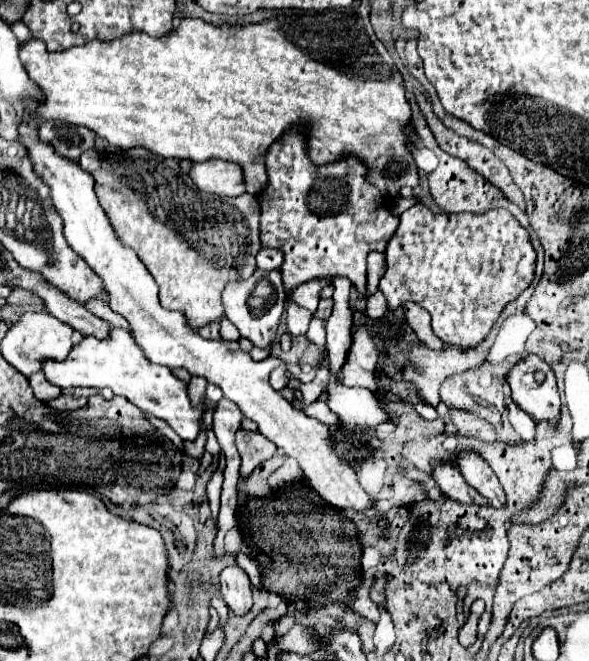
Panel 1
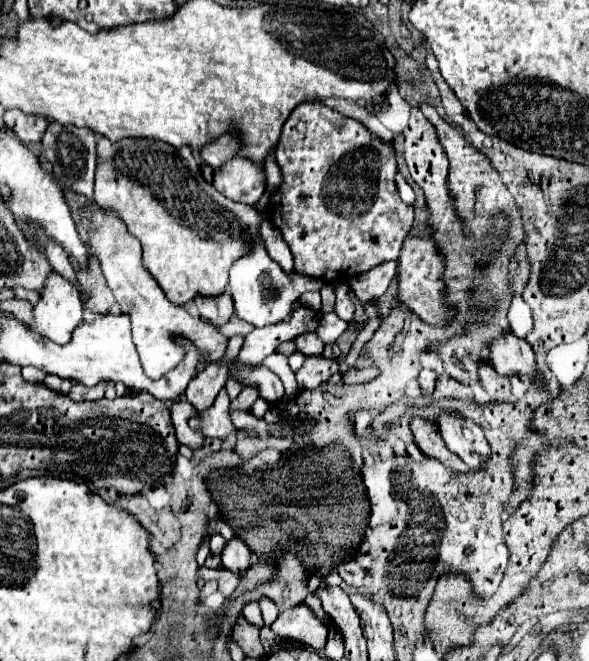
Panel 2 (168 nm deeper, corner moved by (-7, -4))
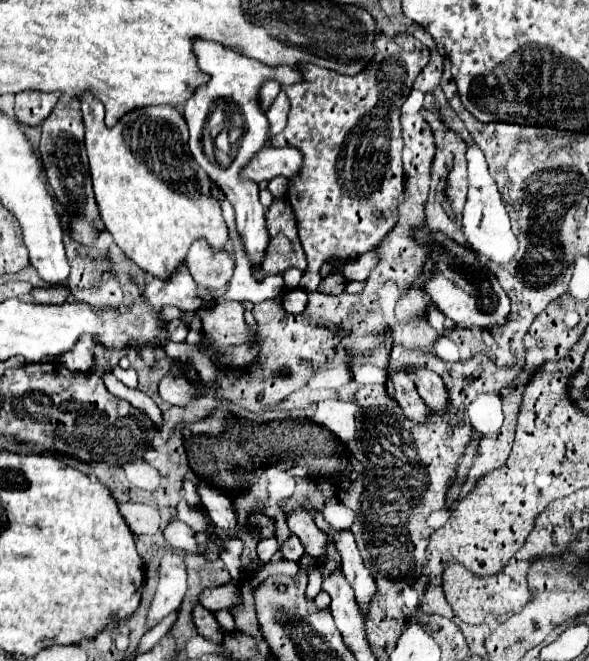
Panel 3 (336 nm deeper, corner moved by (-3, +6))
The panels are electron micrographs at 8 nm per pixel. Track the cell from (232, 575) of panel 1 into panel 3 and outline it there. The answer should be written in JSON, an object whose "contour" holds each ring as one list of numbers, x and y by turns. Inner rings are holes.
{"contour":[[200,482,198,494,200,494,202,506,206,508,214,526,220,526,228,538,234,538,238,522,236,522,232,500,226,494,216,494,216,490,208,490,208,486,204,486,204,482]]}

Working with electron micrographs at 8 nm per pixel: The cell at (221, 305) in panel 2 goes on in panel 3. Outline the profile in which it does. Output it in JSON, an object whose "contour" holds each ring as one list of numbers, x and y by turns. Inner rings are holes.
{"contour":[[194,242,190,246,186,266,198,286,210,288,210,290,220,290,224,288,234,270,234,258,230,250,224,250,220,254,212,254,204,242]]}

